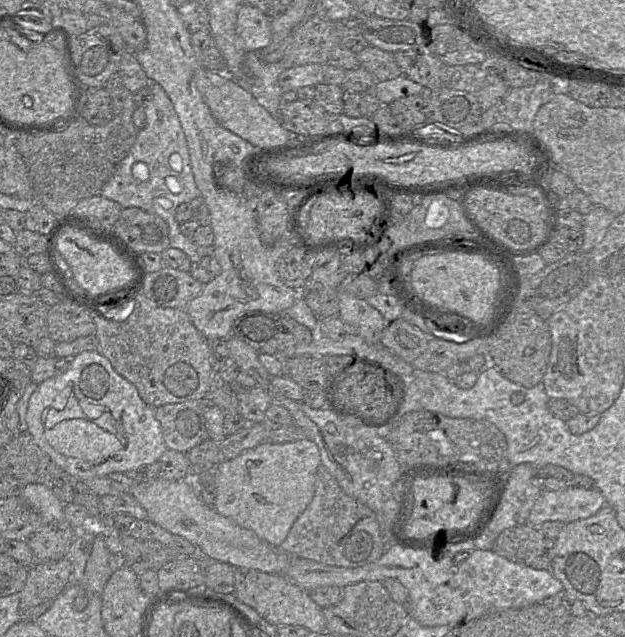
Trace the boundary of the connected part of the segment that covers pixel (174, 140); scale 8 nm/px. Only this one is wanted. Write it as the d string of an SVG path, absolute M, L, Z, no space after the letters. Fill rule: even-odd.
M148 81L152 99L145 106L146 125L138 131L136 141L128 155L118 164L117 170L105 184L101 195L117 202L124 208L136 207L161 217L169 226L170 247L183 251L192 263L199 263L197 245L180 231L175 219L176 208L190 203L200 196L196 186L190 161L189 149L179 117L164 89L155 81ZM167 176L175 176L182 181L182 191L172 193L166 184Z

